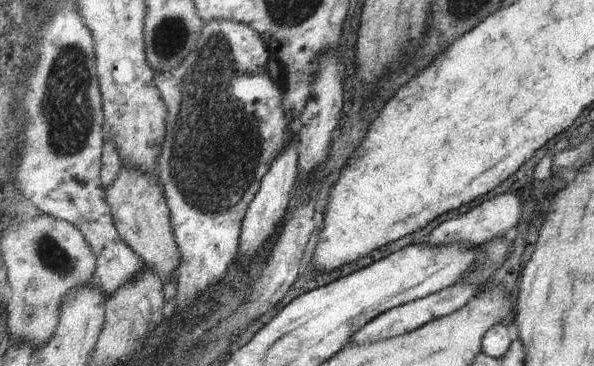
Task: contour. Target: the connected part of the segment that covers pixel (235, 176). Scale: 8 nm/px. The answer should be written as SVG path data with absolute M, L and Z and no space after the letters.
M218 18L204 23L195 52L176 70L156 72L155 84L168 106L166 136L162 144L162 156L158 160L158 174L165 188L174 238L182 256L177 276L178 308L190 302L196 306L200 290L206 290L212 284L215 287L216 282L226 282L232 270L230 266L236 264L234 260L240 248L242 223L250 203L260 192L260 184L270 172L274 160L278 160L282 150L286 150L288 142L294 138L283 108L282 88L269 71L271 55L262 36L253 28L244 23Z

